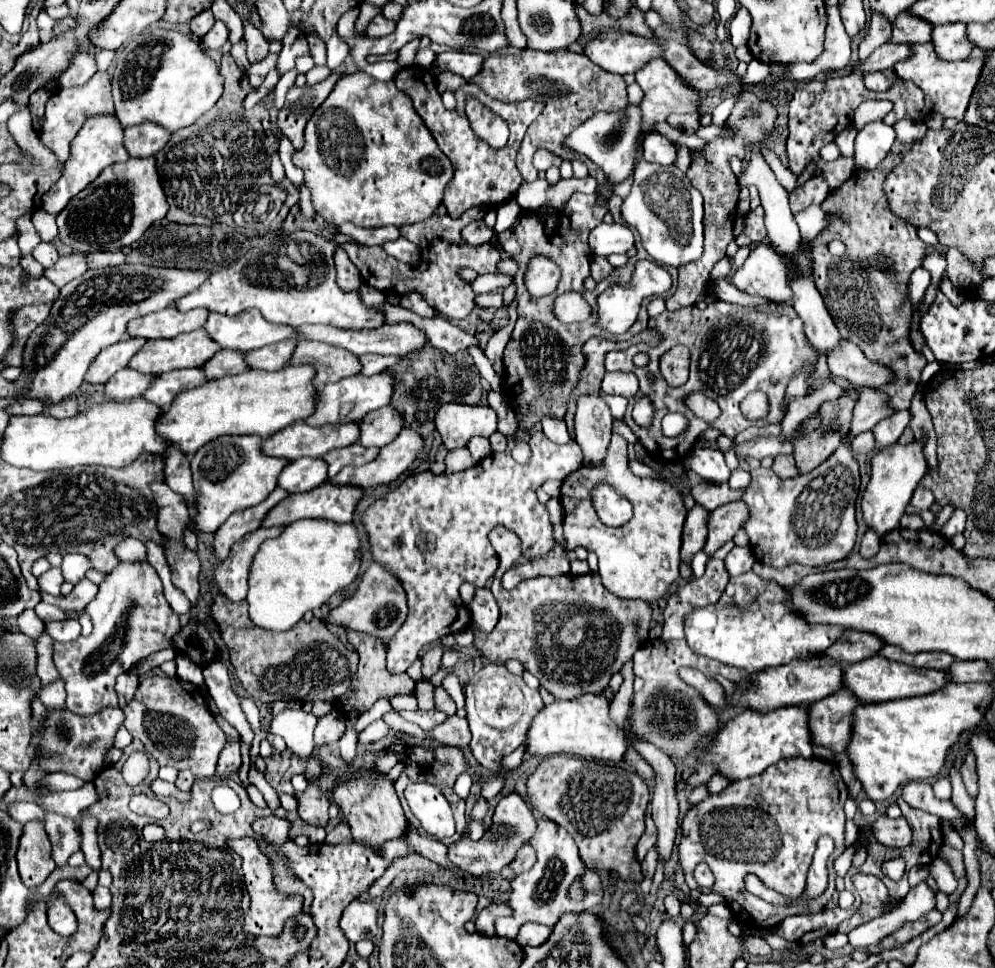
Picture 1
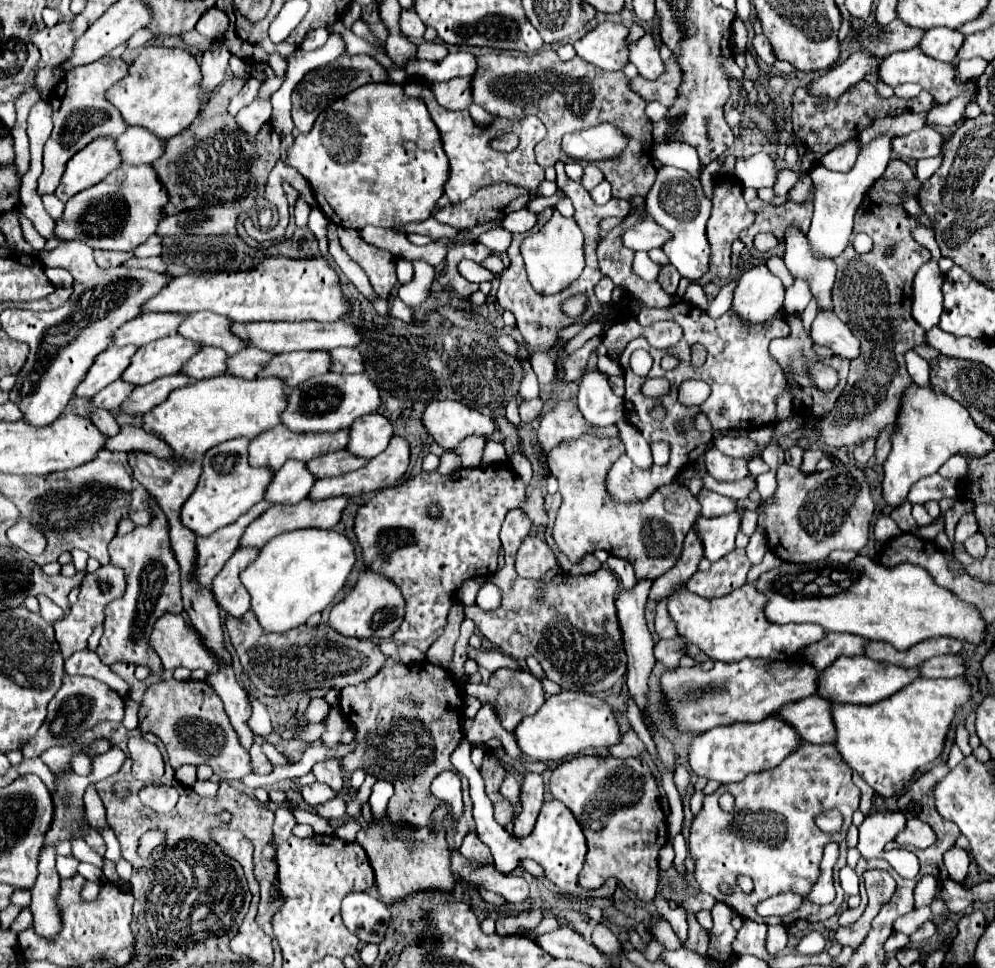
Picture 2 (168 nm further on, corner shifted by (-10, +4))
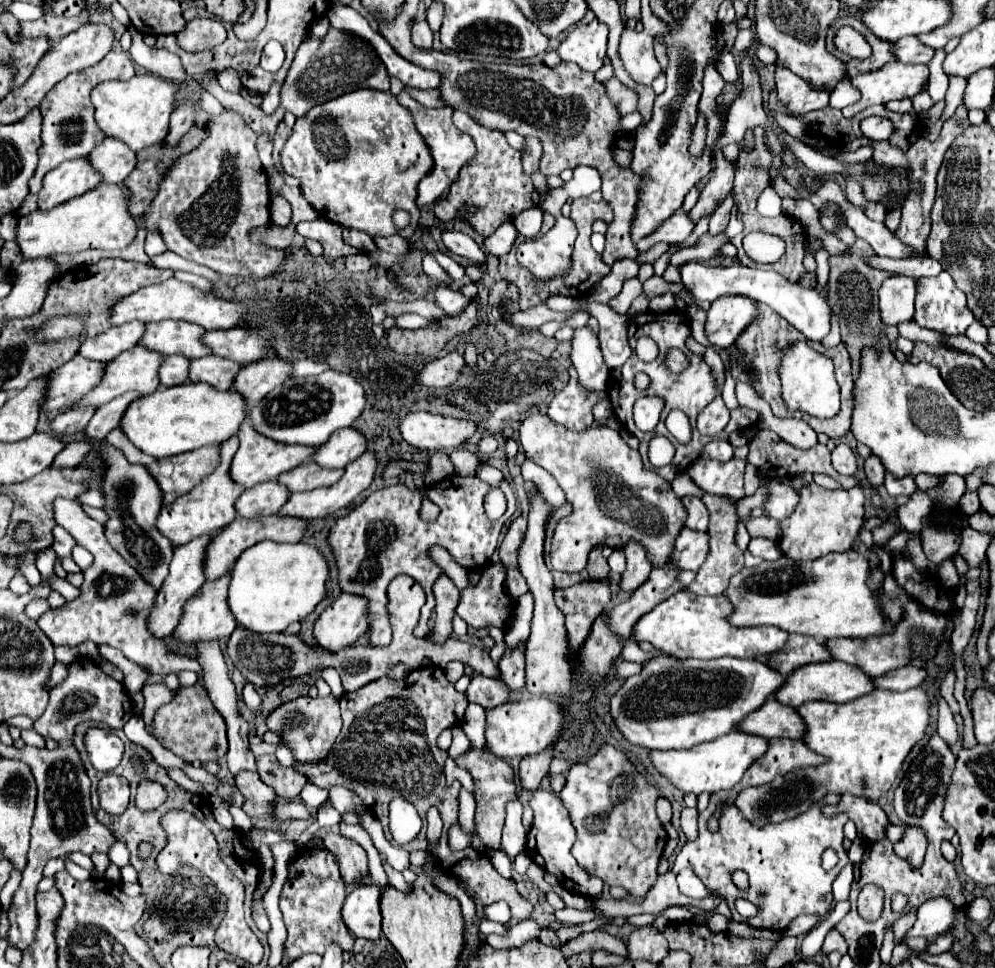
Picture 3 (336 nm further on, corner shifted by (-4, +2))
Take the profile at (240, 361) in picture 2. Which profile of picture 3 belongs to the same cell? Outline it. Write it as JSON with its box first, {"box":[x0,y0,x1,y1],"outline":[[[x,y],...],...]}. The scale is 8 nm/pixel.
{"box":[189,356,239,390],"outline":[[[203,356],[191,360],[189,364],[189,382],[207,382],[217,390],[229,390],[233,378],[239,370],[239,364],[229,360],[221,360],[219,356]]]}

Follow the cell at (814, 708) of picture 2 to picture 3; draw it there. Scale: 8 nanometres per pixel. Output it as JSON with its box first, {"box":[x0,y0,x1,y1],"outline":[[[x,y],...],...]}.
{"box":[735,698,803,738],"outline":[[[769,698],[757,712],[751,712],[737,724],[735,730],[747,732],[753,736],[763,736],[763,738],[775,738],[775,736],[785,736],[785,738],[799,738],[803,732],[803,720],[797,716],[797,710],[777,704],[777,700]]]}

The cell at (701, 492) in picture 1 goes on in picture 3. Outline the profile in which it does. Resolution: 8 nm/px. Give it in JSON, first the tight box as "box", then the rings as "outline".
{"box":[683,496,709,532],"outline":[[[685,496],[685,498],[683,498],[683,506],[687,508],[685,526],[691,528],[691,530],[701,530],[701,532],[705,532],[705,528],[709,526],[709,512],[707,512],[705,504],[701,502],[701,498]]]}

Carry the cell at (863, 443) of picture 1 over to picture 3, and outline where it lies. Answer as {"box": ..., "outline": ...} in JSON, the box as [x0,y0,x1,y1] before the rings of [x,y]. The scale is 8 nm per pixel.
{"box":[833,444,857,476],"outline":[[[839,444],[835,450],[833,450],[833,468],[839,472],[839,474],[847,474],[847,476],[853,476],[855,470],[857,470],[857,456],[855,452],[847,446],[847,444]]]}

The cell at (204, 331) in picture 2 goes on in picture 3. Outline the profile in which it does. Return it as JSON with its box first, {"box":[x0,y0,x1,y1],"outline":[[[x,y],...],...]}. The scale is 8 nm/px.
{"box":[139,320,209,360],"outline":[[[177,320],[149,322],[145,324],[145,334],[141,336],[139,344],[163,356],[181,354],[193,360],[209,354],[209,348],[201,344],[201,332],[205,330],[189,322],[177,322]]]}

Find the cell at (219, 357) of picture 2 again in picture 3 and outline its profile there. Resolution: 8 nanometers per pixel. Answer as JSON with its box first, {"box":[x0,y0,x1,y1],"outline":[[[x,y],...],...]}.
{"box":[159,356,189,386],"outline":[[[165,356],[159,366],[159,382],[163,386],[177,386],[187,382],[189,360],[185,356]]]}

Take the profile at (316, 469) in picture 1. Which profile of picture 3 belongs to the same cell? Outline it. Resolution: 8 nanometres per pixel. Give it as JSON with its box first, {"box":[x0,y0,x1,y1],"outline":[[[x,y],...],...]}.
{"box":[235,480,289,518],"outline":[[[271,480],[271,482],[259,484],[257,488],[245,490],[237,498],[235,510],[243,518],[273,516],[273,514],[277,514],[277,508],[281,508],[281,504],[285,504],[287,498],[289,498],[289,492],[285,492],[285,488],[281,488],[281,484]]]}

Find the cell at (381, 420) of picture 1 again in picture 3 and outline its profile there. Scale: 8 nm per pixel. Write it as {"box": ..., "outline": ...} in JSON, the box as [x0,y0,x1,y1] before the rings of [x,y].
{"box":[311,428,367,468],"outline":[[[343,428],[329,436],[325,444],[315,448],[311,462],[321,468],[345,468],[367,450],[367,440],[355,428]]]}

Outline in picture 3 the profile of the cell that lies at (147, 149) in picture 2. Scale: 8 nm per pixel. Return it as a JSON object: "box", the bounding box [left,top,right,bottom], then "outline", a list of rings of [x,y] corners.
{"box":[87,138,137,184],"outline":[[[105,138],[91,154],[87,154],[87,162],[101,174],[105,184],[121,184],[137,160],[131,148],[125,148],[119,140]]]}

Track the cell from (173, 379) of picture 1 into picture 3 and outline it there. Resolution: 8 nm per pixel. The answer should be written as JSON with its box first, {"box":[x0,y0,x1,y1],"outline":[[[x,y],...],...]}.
{"box":[83,392,139,440],"outline":[[[125,392],[123,396],[117,396],[115,400],[111,400],[105,406],[99,406],[91,418],[91,422],[83,428],[83,434],[89,440],[105,440],[105,436],[117,428],[117,424],[121,422],[121,416],[125,412],[125,408],[131,404],[131,400],[135,400],[139,394],[137,392]]]}

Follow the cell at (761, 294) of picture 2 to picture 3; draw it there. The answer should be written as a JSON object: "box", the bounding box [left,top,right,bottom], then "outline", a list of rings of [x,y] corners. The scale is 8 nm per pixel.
{"box":[705,296,757,348],"outline":[[[723,296],[715,300],[707,312],[705,334],[707,340],[719,348],[729,348],[743,328],[757,316],[757,306],[753,300],[739,296]]]}

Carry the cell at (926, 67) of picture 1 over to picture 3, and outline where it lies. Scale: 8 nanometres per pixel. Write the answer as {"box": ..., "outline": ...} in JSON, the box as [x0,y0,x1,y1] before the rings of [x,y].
{"box":[841,60,929,118],"outline":[[[897,60],[885,64],[877,72],[857,74],[851,80],[851,84],[863,96],[857,104],[847,106],[841,112],[847,118],[853,118],[867,106],[887,104],[891,100],[901,100],[901,98],[911,98],[911,96],[919,94],[921,86],[927,78],[929,78],[927,66],[907,66],[907,64],[897,64]]]}

